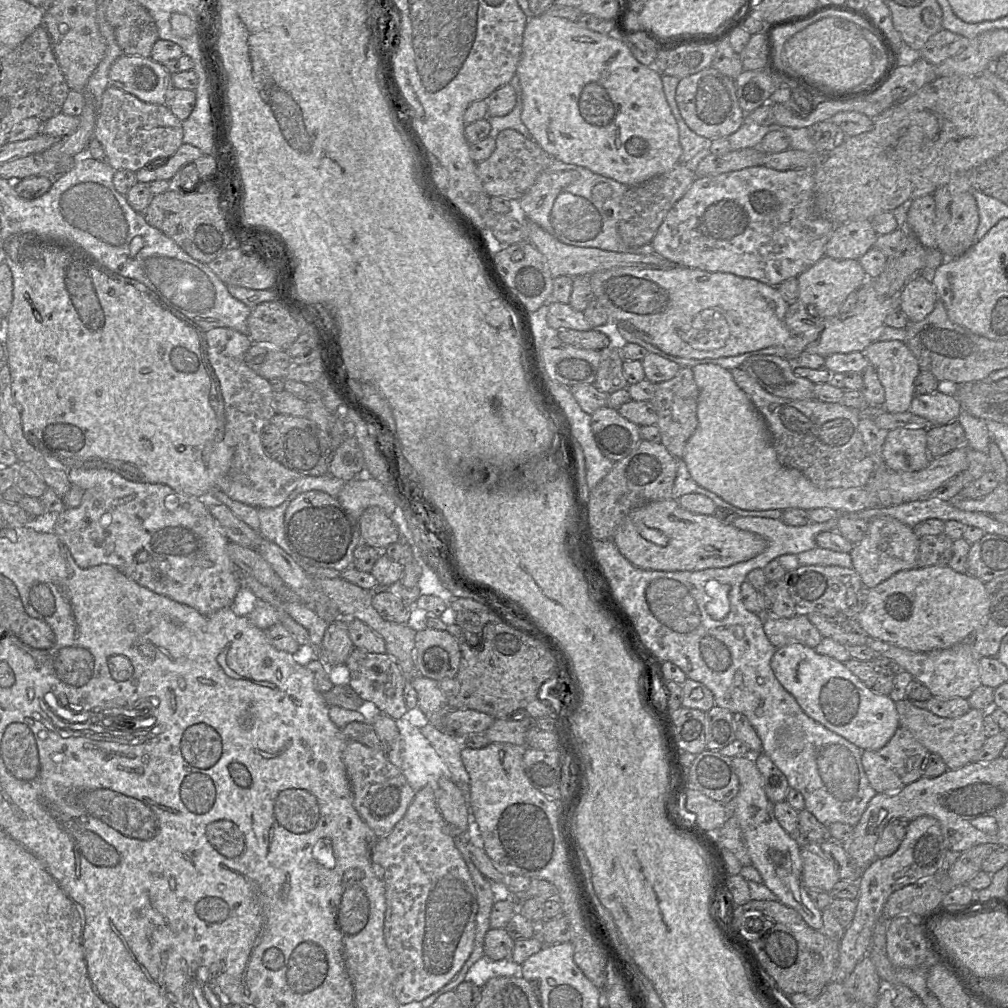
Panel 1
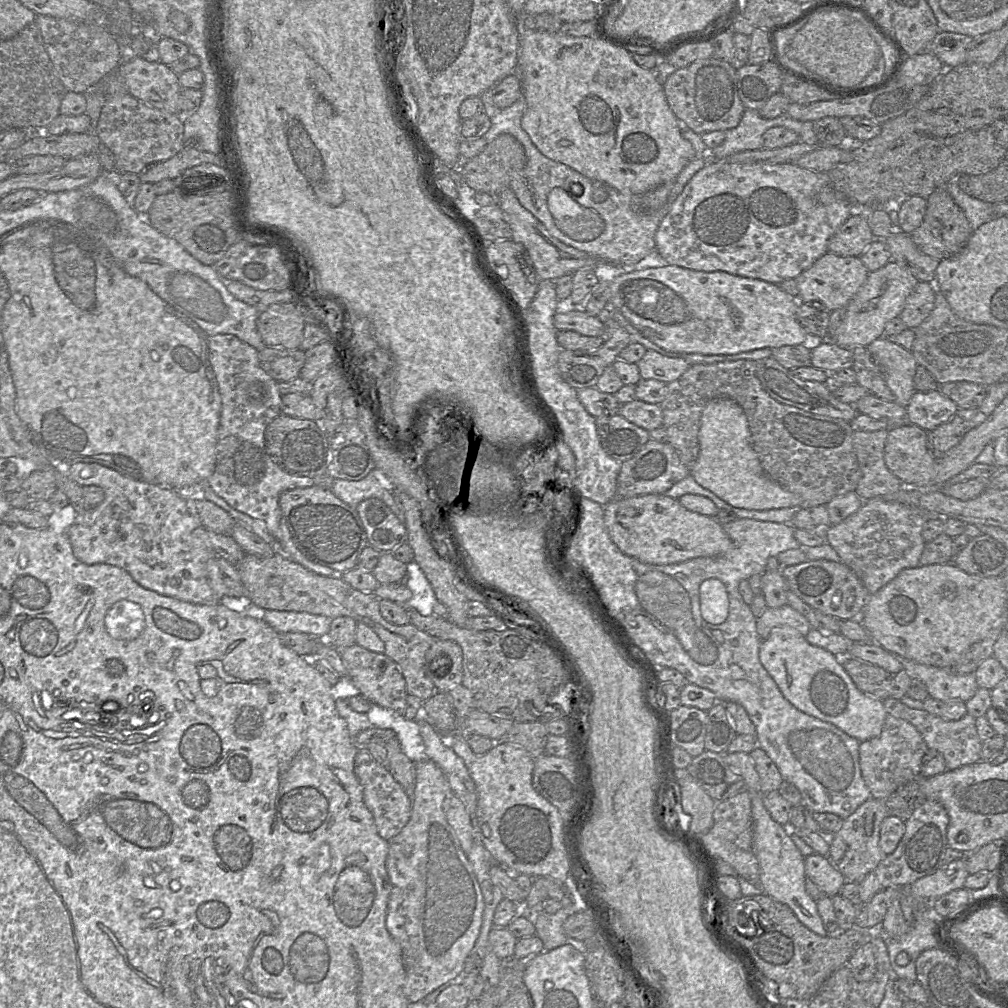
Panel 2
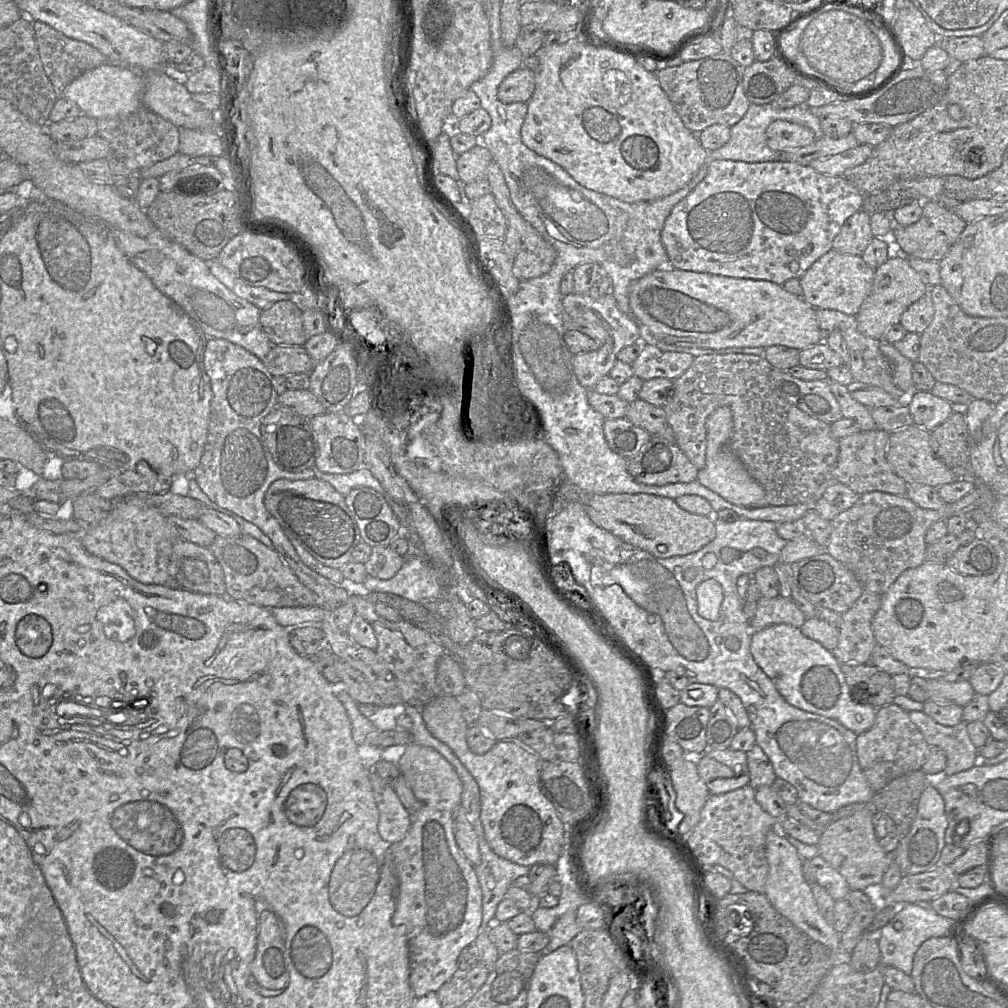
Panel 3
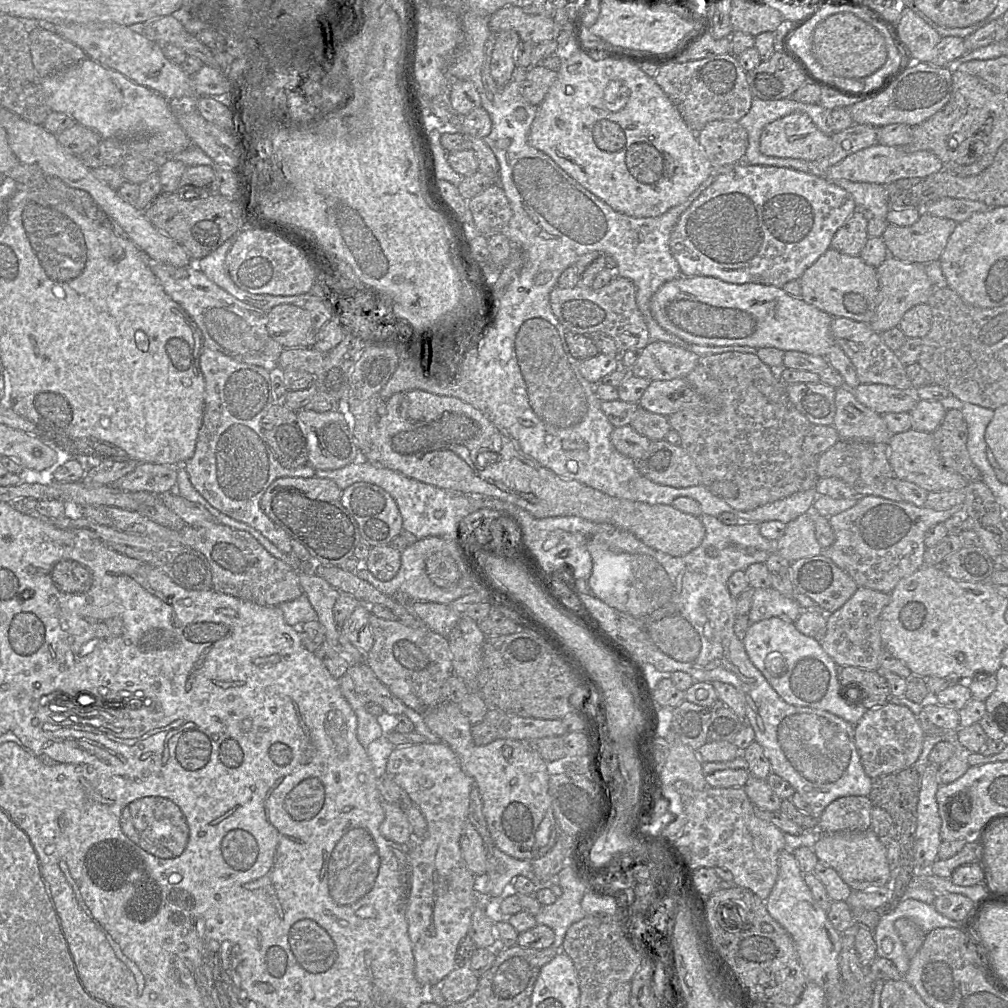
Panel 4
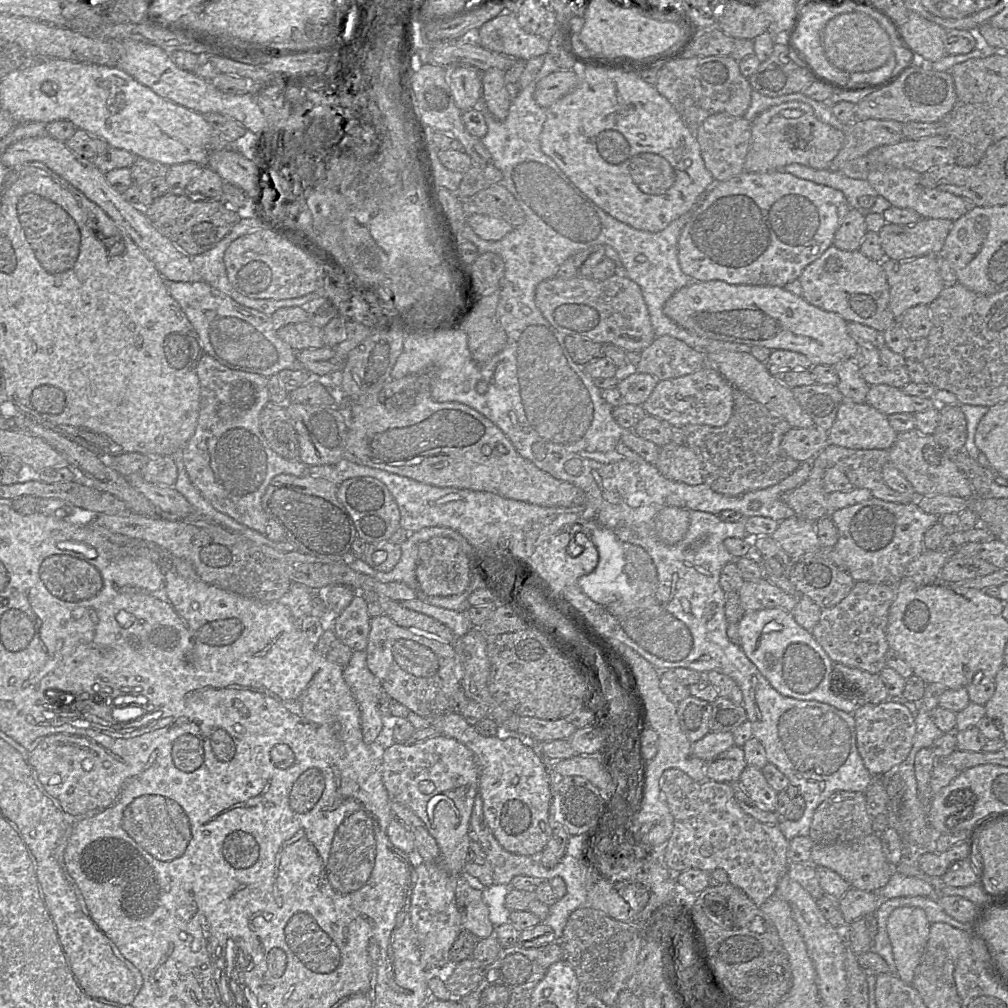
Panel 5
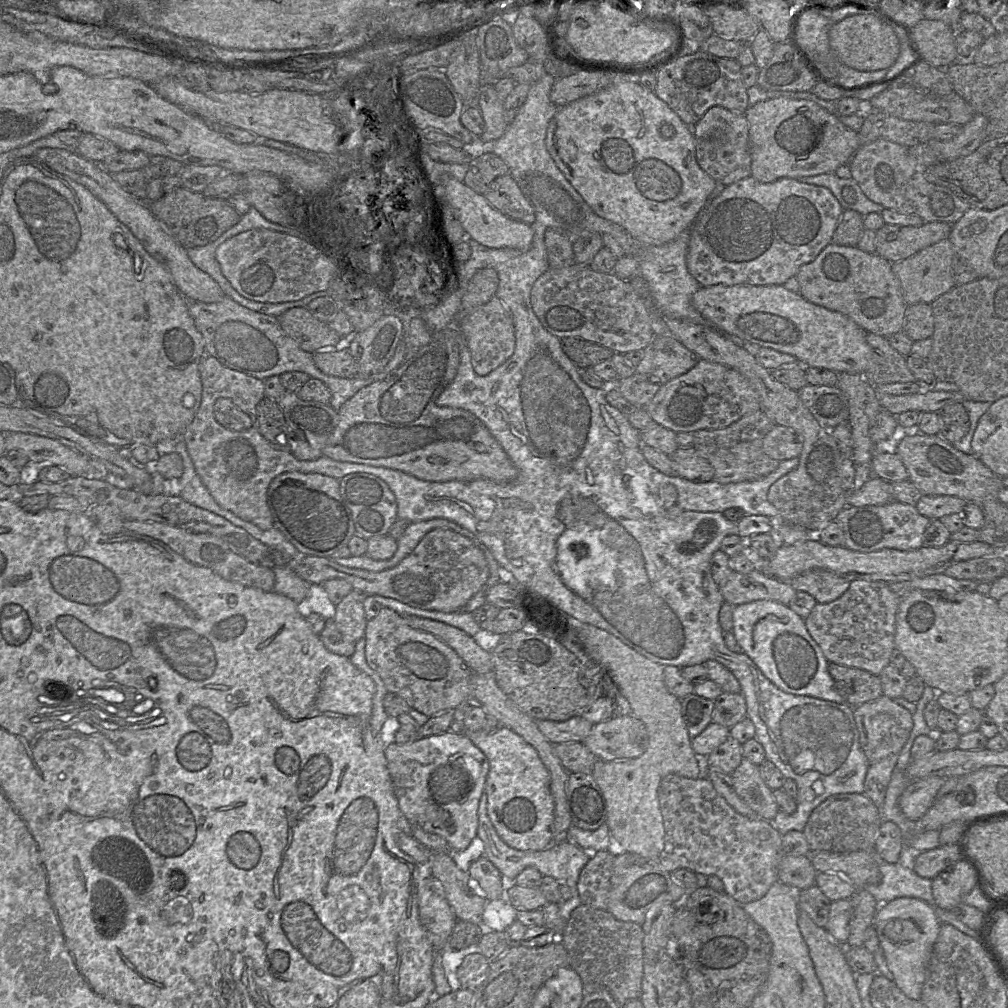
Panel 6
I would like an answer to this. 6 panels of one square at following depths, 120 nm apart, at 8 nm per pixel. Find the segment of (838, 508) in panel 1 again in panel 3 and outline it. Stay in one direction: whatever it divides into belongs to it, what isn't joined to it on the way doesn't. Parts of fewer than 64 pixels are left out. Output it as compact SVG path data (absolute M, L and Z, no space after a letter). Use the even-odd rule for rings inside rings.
M728 406L715 409L706 420L707 446L706 463L698 471L697 481L719 494L725 500L746 508L767 506L763 487L748 473L740 459L729 449L729 439L733 431L733 414Z

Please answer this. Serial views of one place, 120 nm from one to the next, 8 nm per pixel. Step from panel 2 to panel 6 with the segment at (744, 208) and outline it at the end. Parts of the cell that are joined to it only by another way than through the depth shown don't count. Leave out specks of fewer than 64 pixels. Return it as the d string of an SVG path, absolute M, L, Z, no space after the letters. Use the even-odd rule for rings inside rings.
M751 175L724 187L722 192L711 199L701 210L690 229L690 239L686 255L686 265L689 273L697 280L701 287L723 285L783 285L790 277L797 274L803 264L813 261L818 254L832 241L833 233L841 218L843 208L832 192L823 186L811 185L793 178L780 178L770 183L757 181Z

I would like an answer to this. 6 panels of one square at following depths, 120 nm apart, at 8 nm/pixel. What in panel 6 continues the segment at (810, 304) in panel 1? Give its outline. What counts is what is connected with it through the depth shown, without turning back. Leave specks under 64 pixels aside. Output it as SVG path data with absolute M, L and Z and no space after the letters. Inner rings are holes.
M829 243L811 262L800 266L795 277L799 293L809 302L851 318L866 332L889 337L903 331L907 304L901 292L900 283L892 271L892 263L880 255L862 251L857 246L841 246Z

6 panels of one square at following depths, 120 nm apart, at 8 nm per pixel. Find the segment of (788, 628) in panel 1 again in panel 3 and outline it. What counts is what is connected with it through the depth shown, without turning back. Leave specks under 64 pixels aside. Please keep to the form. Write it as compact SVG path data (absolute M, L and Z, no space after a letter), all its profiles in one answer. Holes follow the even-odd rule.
M761 596L756 604L757 611L750 622L752 634L778 624L787 624L799 629L806 620L804 614L793 603L781 596L774 598Z

